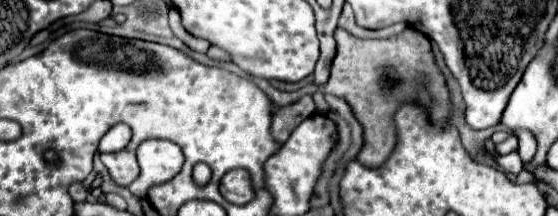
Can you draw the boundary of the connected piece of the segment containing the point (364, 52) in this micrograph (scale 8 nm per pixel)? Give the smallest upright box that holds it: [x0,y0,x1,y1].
[323,28,449,168]

